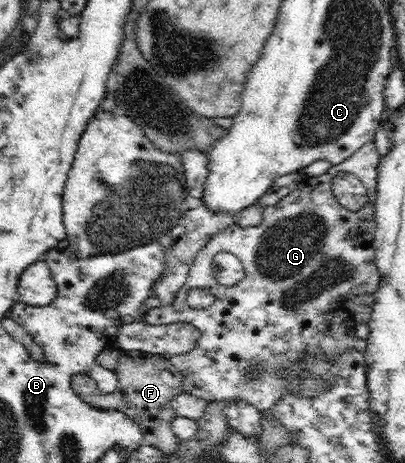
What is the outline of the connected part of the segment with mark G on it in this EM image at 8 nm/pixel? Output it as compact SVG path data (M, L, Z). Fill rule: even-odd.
M374 141L368 142L354 152L352 156L349 156L344 160L344 162L332 165L325 174L314 177L304 176L297 184L296 190L292 191L288 196L284 196L282 200L279 200L278 204L263 208L262 220L259 225L240 227L237 223L232 222L230 226L227 226L224 230L221 230L212 236L205 245L205 248L202 248L202 250L197 253L195 262L189 268L187 282L176 296L174 296L174 302L170 302L170 304L165 304L165 306L160 306L159 308L146 309L144 322L147 324L152 324L154 326L158 324L166 325L176 322L184 322L192 324L198 329L198 331L200 331L200 338L198 338L196 346L194 346L190 352L168 357L168 359L172 361L172 364L184 373L184 382L182 382L184 393L203 398L209 403L215 401L244 400L253 404L260 412L265 412L266 410L269 410L273 404L276 404L277 400L280 400L284 394L288 394L288 392L293 392L293 394L298 396L309 397L318 394L318 390L324 390L324 388L326 388L324 387L326 381L324 381L322 377L316 377L316 375L312 377L311 374L302 374L302 376L297 376L297 378L294 379L294 376L287 376L287 374L285 374L285 372L298 359L303 359L305 357L303 356L304 353L308 352L308 355L324 355L324 357L330 359L330 361L337 361L340 356L348 350L365 352L367 345L366 339L360 339L356 336L356 327L358 324L367 323L368 320L370 320L374 308L375 293L376 290L378 290L378 286L380 286L380 273L378 273L378 267L376 267L376 263L374 263L375 253L373 246L374 233L377 227L377 224L375 223L375 200L377 197L376 186L378 169L376 169L376 166L380 164L380 158L381 156L376 149L376 145L374 145ZM337 172L353 174L364 183L368 192L368 202L364 208L360 208L358 211L350 211L344 208L336 200L335 194L332 192L332 180L334 180L334 176L336 176ZM220 252L231 253L237 257L244 266L246 276L244 276L244 279L240 280L235 286L223 286L214 279L213 259L217 253ZM194 288L208 289L208 292L215 296L214 302L209 308L195 310L194 308L188 307L188 304L186 304L186 293ZM250 368L259 368L258 374L256 374L256 376L251 376L251 374L249 374Z

